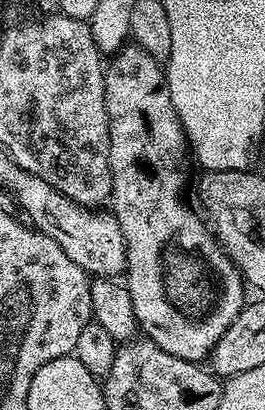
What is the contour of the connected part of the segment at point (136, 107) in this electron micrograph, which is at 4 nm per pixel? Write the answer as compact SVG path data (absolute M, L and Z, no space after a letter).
M124 45L114 55L110 56L106 64L104 77L104 101L107 116L109 117L109 165L111 166L111 198L109 200L110 210L113 212L116 221L121 225L121 233L127 242L127 269L125 272L125 286L129 297L133 301L133 313L138 330L148 339L152 339L165 353L173 353L173 357L181 357L190 363L199 363L210 356L211 351L221 341L221 333L233 325L233 321L239 315L245 305L243 291L245 292L245 280L235 267L235 262L224 251L212 228L205 222L204 216L194 206L187 207L183 200L183 186L187 183L187 155L189 159L189 144L187 136L183 133L183 126L173 109L171 100L171 85L168 76L161 68L160 60L145 53L143 47Z

